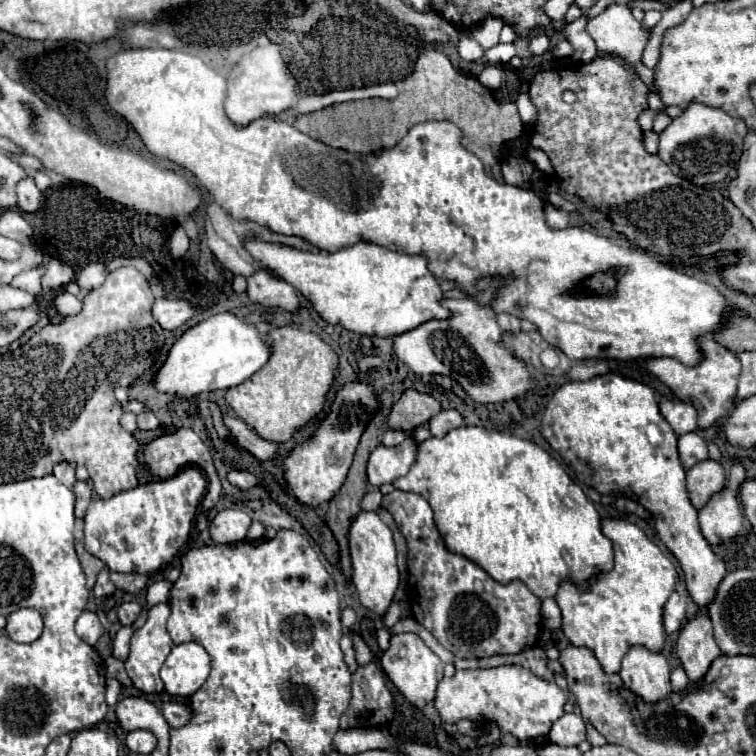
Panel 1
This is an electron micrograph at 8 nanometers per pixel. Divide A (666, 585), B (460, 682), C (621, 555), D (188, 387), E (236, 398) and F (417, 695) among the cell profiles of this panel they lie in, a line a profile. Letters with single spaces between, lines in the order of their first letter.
A C
B
D
E
F

